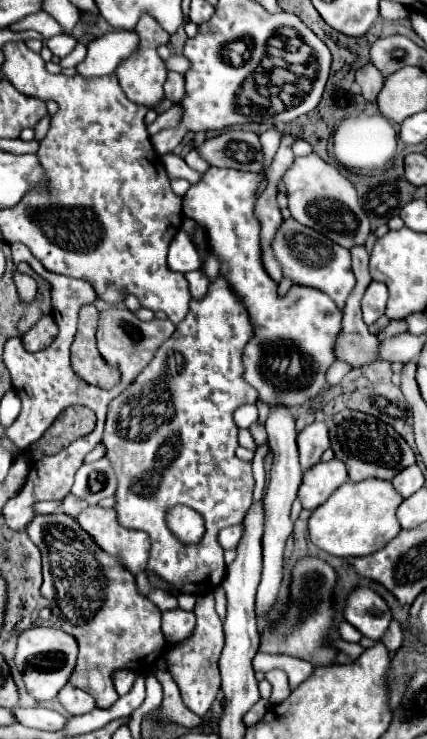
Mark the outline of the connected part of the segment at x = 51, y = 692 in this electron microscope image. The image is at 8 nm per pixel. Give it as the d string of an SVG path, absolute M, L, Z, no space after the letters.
M38 625L38 627L30 627L24 633L20 633L14 663L18 671L22 673L28 695L34 697L38 703L54 699L58 691L68 683L68 677L76 663L76 651L78 651L76 641L68 633L56 627Z

